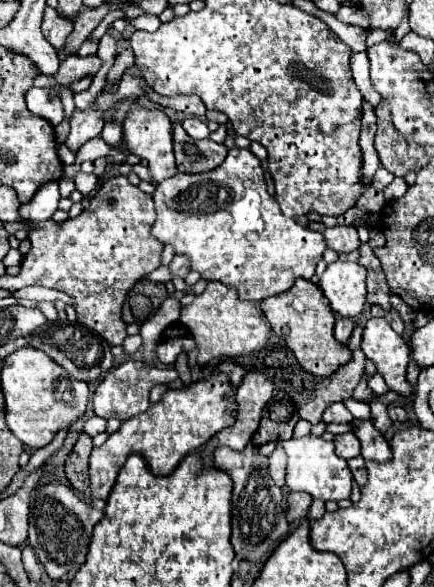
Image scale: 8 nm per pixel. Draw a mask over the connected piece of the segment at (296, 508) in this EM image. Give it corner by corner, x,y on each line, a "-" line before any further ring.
290,492
290,496
288,496
288,510
286,510
286,518
288,518
288,522
306,518
306,512
308,512
308,508
310,508
310,502
312,502
310,494

